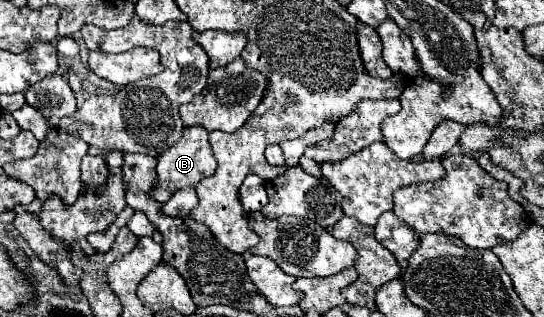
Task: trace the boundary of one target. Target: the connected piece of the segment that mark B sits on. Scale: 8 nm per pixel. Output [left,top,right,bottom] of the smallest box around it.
[149,126,217,204]

